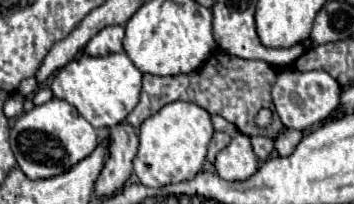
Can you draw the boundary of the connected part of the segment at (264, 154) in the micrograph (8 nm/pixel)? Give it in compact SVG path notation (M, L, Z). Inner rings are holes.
M254 136L254 138L252 138L252 150L254 150L256 158L258 158L260 162L264 162L264 160L268 160L270 154L274 152L274 142L272 142L270 138L264 138L264 136Z

